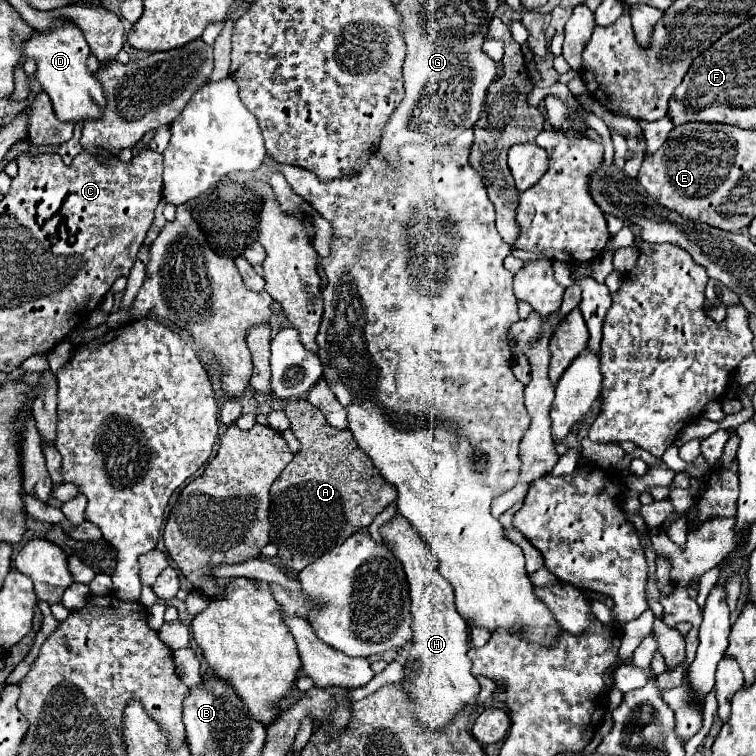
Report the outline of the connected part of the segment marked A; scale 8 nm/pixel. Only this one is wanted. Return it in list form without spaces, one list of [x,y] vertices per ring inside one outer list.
[[[305,399],[287,401],[285,415],[301,449],[271,485],[269,533],[271,543],[279,547],[277,559],[281,561],[281,567],[295,575],[329,551],[329,547],[343,543],[349,535],[371,525],[375,515],[395,503],[397,487],[381,477],[369,455],[357,447],[349,429],[337,431],[335,427],[329,427],[323,413],[313,409]]]

